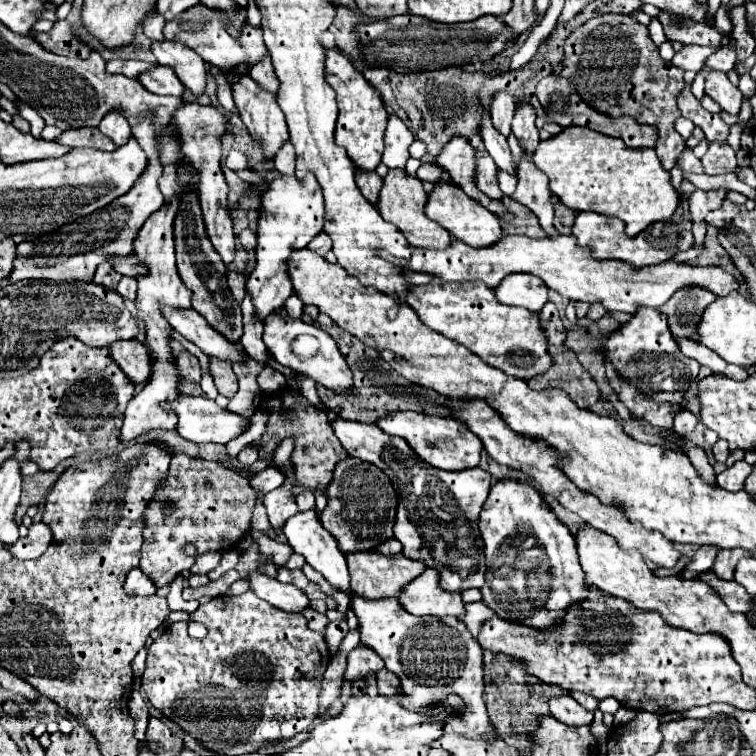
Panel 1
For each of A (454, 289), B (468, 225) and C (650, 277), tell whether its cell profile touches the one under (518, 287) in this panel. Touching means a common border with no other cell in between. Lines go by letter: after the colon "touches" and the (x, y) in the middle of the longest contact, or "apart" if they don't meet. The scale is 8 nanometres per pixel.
A: touches (512, 305)
B: apart
C: touches (524, 272)

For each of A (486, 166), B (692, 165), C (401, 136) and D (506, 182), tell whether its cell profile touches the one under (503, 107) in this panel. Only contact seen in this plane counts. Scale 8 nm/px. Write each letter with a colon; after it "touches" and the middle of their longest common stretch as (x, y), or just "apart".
A: apart
B: apart
C: apart
D: apart

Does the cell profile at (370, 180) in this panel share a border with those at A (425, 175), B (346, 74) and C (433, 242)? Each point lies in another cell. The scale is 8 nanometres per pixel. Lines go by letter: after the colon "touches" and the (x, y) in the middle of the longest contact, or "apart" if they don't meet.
A: apart
B: touches (364, 171)
C: touches (379, 193)

